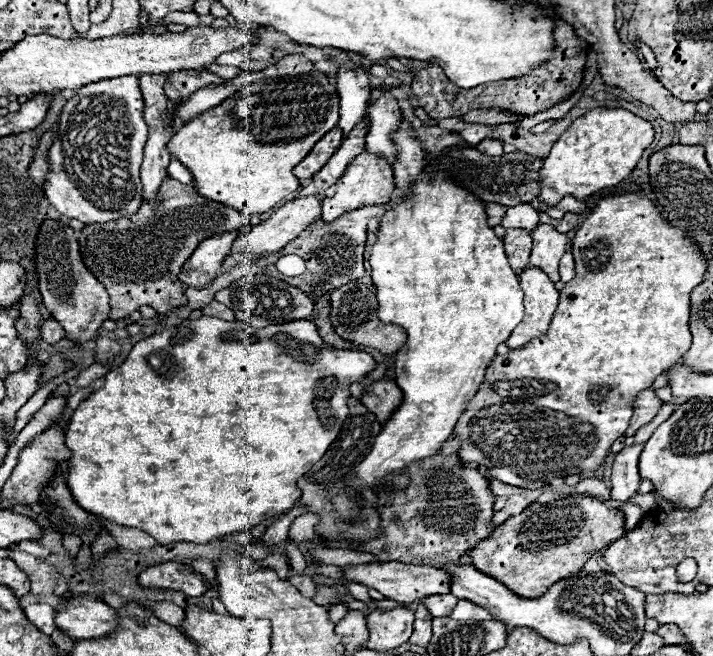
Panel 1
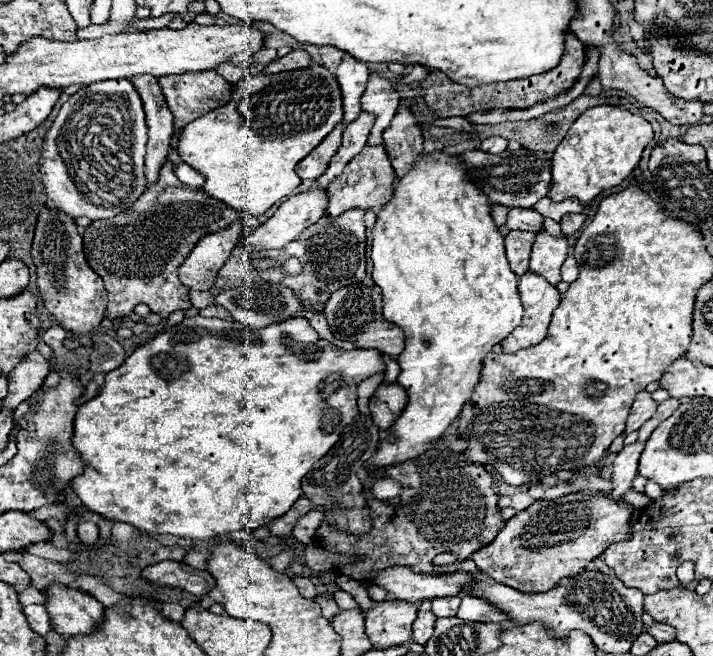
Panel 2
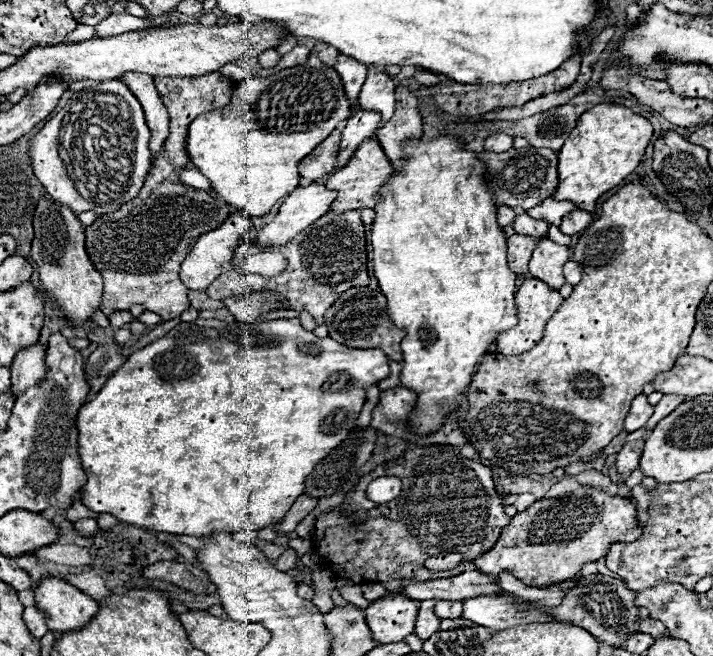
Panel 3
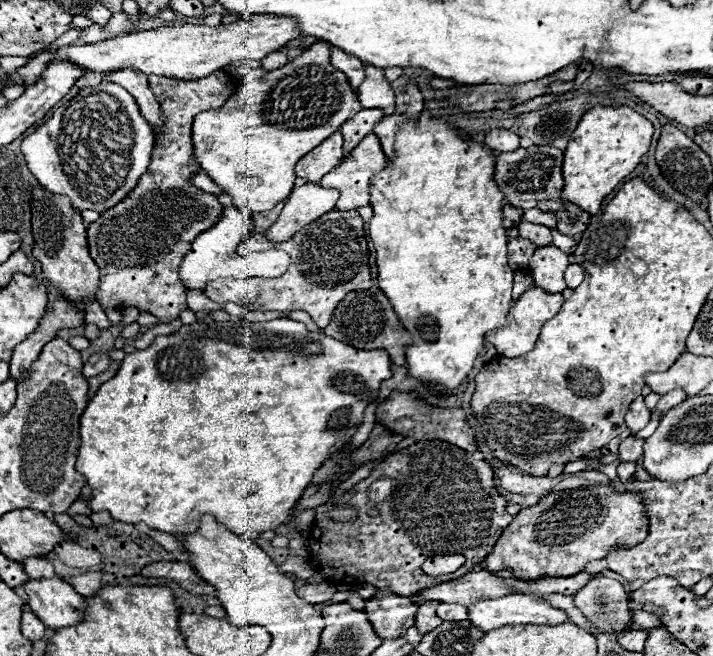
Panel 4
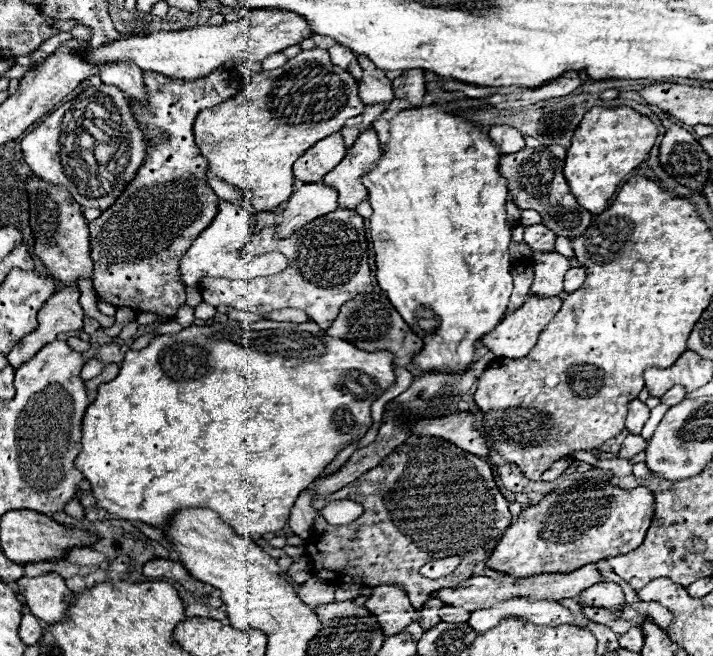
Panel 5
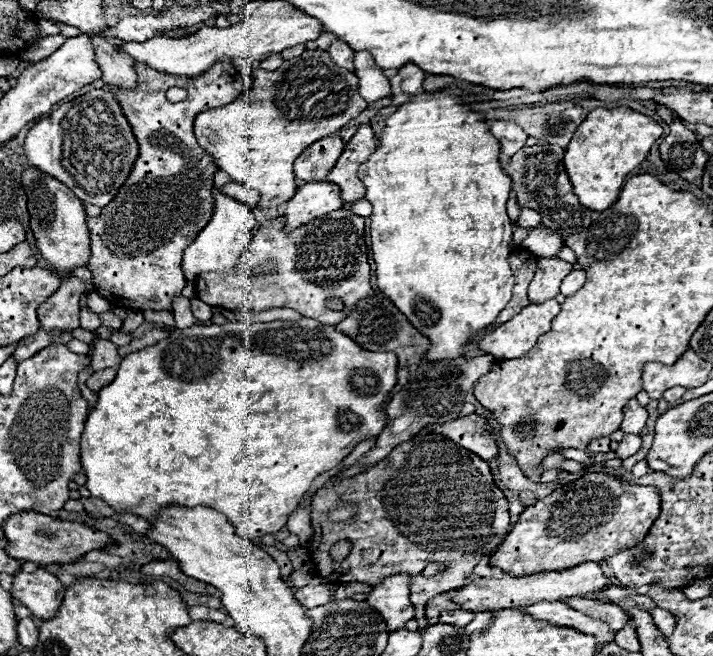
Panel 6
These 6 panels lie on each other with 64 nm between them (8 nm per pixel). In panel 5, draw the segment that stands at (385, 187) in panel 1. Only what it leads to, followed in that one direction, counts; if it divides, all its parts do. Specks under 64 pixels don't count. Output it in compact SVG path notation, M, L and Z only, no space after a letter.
M366 130L354 146L346 152L344 160L322 178L322 184L338 190L338 206L346 210L354 210L358 204L368 200L368 190L362 184L362 176L376 166L380 160L382 148L376 132Z

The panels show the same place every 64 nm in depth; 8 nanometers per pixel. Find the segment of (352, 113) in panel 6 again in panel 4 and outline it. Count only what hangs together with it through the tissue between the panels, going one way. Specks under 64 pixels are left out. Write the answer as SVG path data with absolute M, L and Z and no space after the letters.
M314 42L304 54L286 66L268 72L264 78L246 80L222 108L198 114L192 124L194 158L246 216L255 212L262 214L272 210L294 190L294 164L360 110L362 106L356 98L356 92L348 86L346 76L330 64L330 46L326 42Z

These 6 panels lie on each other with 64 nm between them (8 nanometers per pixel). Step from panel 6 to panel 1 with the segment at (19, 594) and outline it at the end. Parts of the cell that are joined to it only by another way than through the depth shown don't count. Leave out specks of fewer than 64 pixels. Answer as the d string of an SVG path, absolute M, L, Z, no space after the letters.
M72 596L68 606L56 610L56 626L74 640L106 638L120 624L114 608L100 600Z

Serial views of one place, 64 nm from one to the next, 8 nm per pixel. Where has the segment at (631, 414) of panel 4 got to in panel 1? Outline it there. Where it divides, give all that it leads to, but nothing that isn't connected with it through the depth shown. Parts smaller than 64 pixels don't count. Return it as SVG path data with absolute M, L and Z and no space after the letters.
M648 388L648 390L640 392L638 398L634 400L634 414L632 414L630 426L628 426L628 430L624 432L624 436L634 436L634 432L636 432L640 426L648 424L648 422L658 414L658 410L662 408L662 404L664 404L664 402L656 398L656 390L654 390L654 388Z

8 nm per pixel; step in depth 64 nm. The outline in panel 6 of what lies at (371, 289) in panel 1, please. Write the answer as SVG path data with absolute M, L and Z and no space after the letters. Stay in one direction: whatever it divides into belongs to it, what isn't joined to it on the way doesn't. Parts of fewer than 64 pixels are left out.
M376 292L374 296L360 300L352 308L352 312L342 322L336 324L336 330L344 332L358 346L362 346L370 352L396 352L400 368L420 362L430 348L430 340L426 336L422 336L382 292Z

